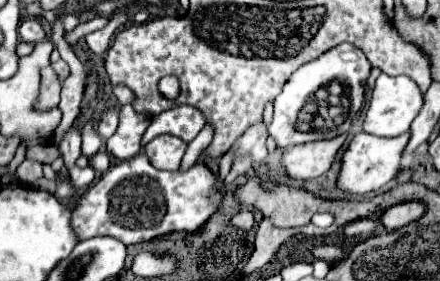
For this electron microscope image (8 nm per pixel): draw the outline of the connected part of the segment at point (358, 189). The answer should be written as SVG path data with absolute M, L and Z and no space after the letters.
M410 131L404 133L402 137L374 137L368 133L354 135L342 159L342 171L338 175L338 189L358 193L358 195L382 189L400 173L402 169L400 159L406 149L406 141L410 141Z

